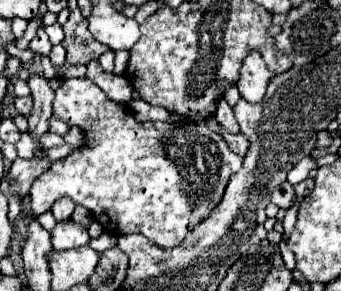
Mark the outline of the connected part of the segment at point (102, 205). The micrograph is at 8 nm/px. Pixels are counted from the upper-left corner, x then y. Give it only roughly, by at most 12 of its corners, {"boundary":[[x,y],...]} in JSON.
{"boundary":[[88,78],[52,106],[84,142],[30,188],[176,248],[242,158],[204,122],[136,122]]}

